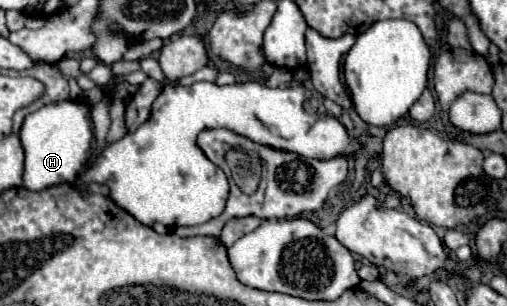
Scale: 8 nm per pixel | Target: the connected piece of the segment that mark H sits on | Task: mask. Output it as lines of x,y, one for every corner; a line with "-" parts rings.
64,100
60,104
44,104
30,112
18,132
24,148
24,188
40,190
52,184
74,182
86,168
92,156
92,118
84,100

